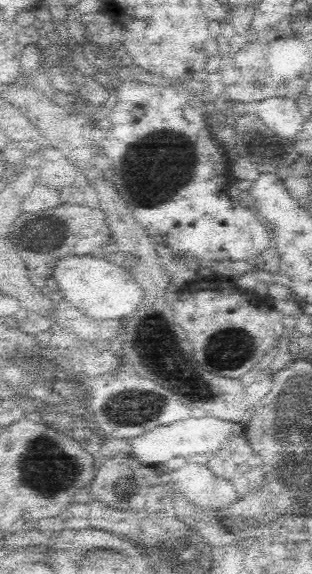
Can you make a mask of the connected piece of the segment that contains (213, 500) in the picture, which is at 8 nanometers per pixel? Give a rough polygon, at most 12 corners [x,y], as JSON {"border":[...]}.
{"border":[[204,464],[172,470],[176,490],[220,508],[236,494]]}

